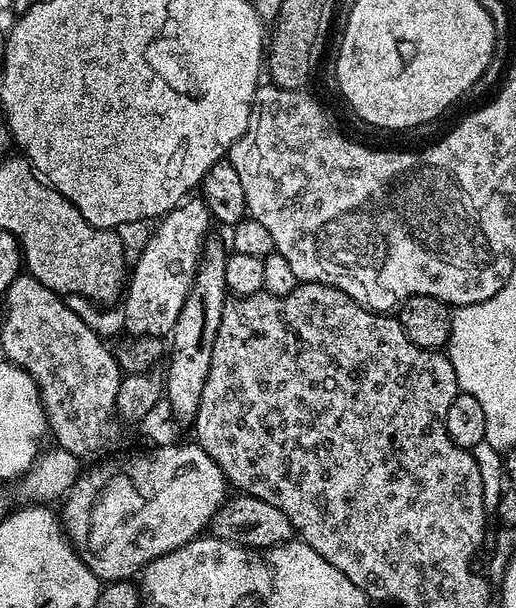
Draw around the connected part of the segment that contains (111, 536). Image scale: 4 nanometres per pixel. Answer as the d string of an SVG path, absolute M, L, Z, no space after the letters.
M180 442L173 447L155 447L151 451L143 451L140 455L123 455L120 459L111 459L108 463L99 463L96 467L91 467L80 474L79 479L71 490L67 492L62 500L61 506L61 522L67 537L71 541L71 546L81 557L81 561L85 561L85 565L91 572L101 581L127 581L132 577L138 576L147 564L151 563L157 557L161 557L165 553L169 553L175 549L181 549L187 543L192 543L194 539L200 538L212 526L212 519L222 509L223 505L229 499L229 484L223 471L217 465L217 461L213 461L213 457L209 457L209 453L205 453L203 448L194 442Z

